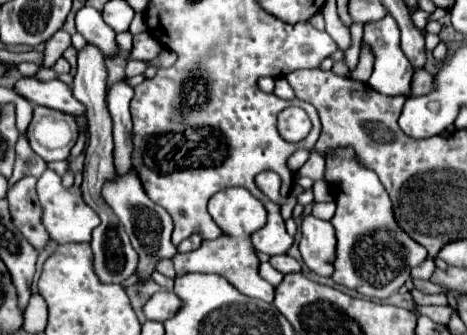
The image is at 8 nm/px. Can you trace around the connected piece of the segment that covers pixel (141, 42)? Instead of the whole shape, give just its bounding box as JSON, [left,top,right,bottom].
[130,31,162,61]

